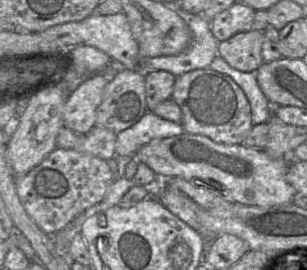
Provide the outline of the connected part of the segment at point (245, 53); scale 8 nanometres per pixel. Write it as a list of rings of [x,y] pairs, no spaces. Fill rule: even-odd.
[[[252,29],[240,32],[228,40],[218,42],[217,54],[236,70],[256,72],[264,63],[263,40],[264,31]]]

